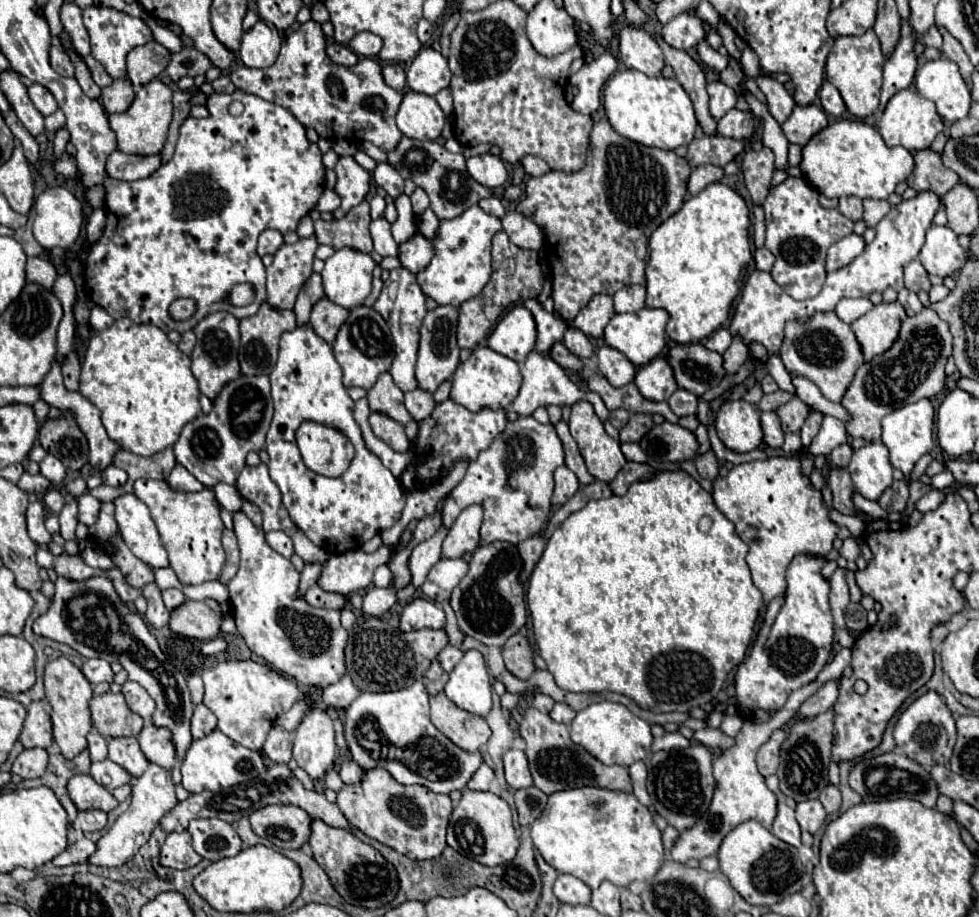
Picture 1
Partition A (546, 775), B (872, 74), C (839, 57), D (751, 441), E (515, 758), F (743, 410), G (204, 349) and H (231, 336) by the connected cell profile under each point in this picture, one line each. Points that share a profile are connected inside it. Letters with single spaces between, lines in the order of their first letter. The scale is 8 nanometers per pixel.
A
B C
D F
E
G H

